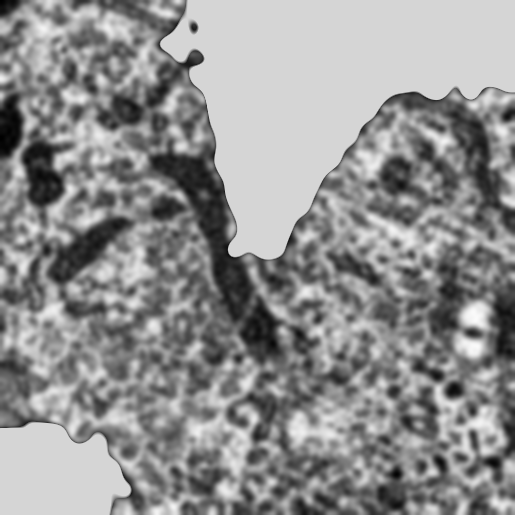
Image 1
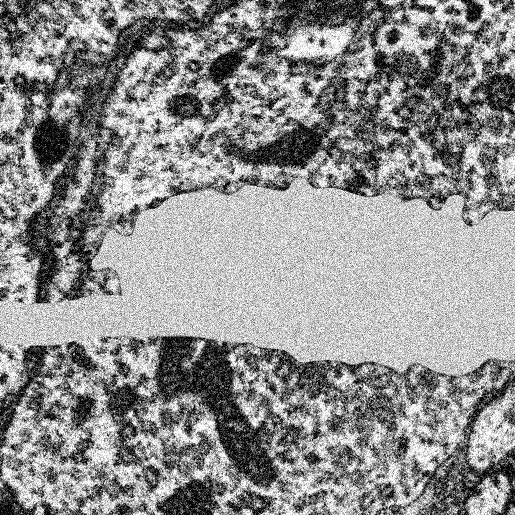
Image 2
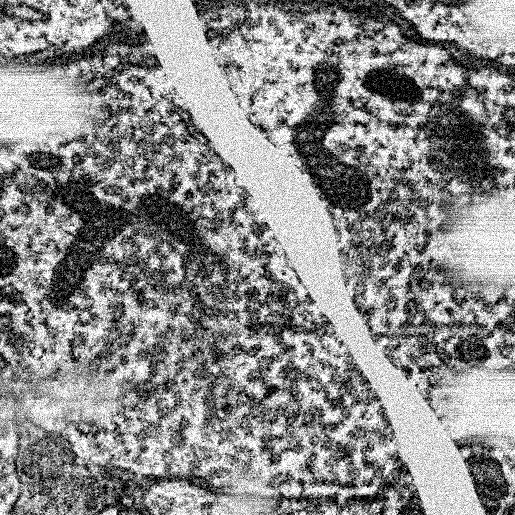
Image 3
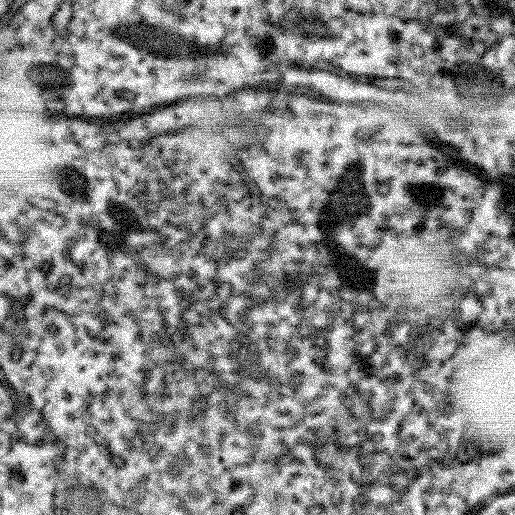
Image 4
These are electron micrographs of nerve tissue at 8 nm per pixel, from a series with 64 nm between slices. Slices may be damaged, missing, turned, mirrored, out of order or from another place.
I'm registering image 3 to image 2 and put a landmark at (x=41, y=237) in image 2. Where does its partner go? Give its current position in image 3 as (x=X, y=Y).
(x=108, y=26)

